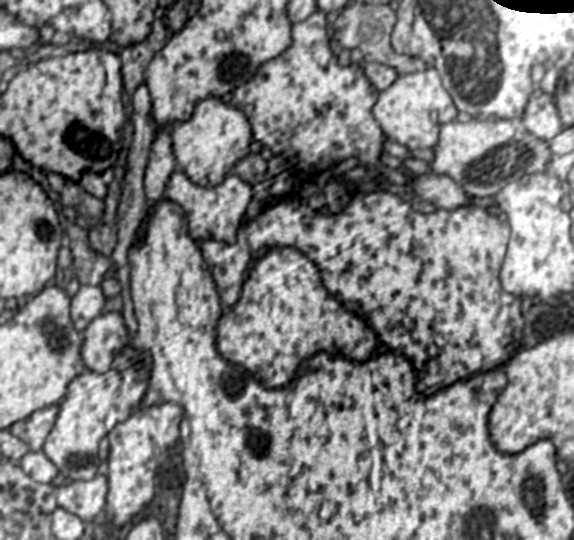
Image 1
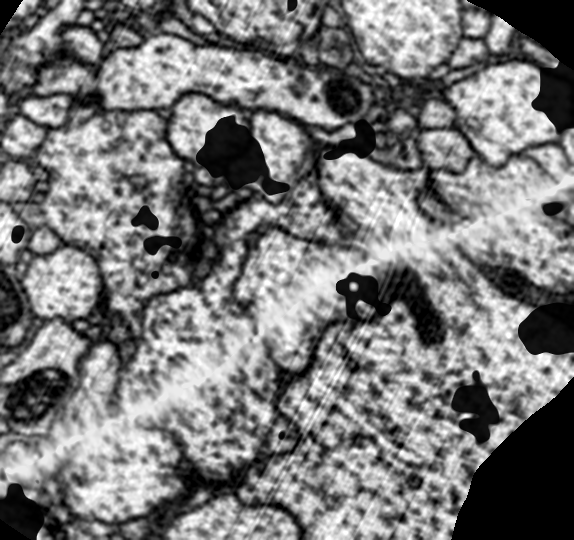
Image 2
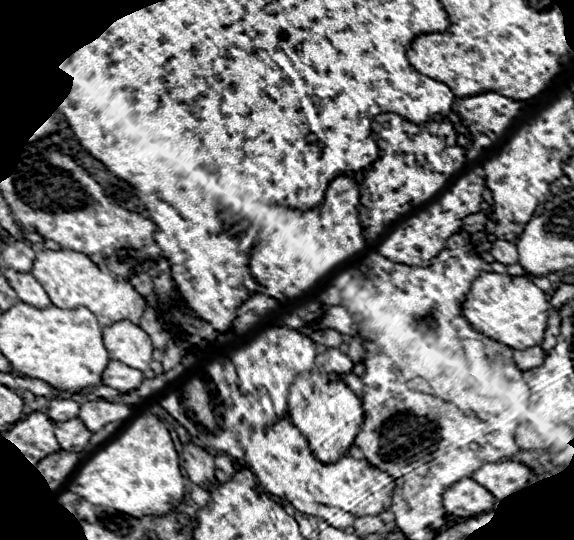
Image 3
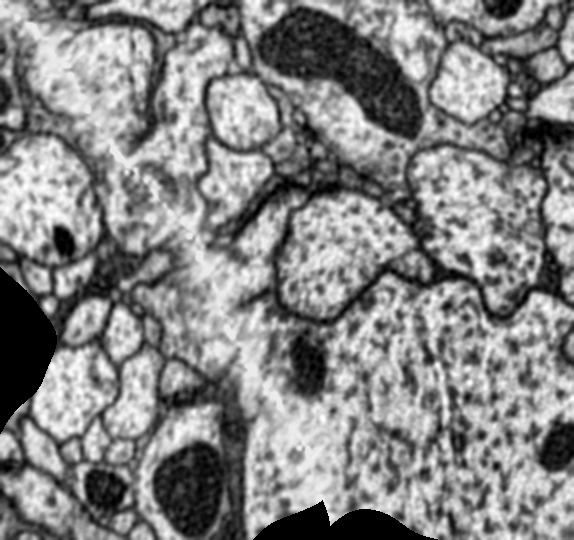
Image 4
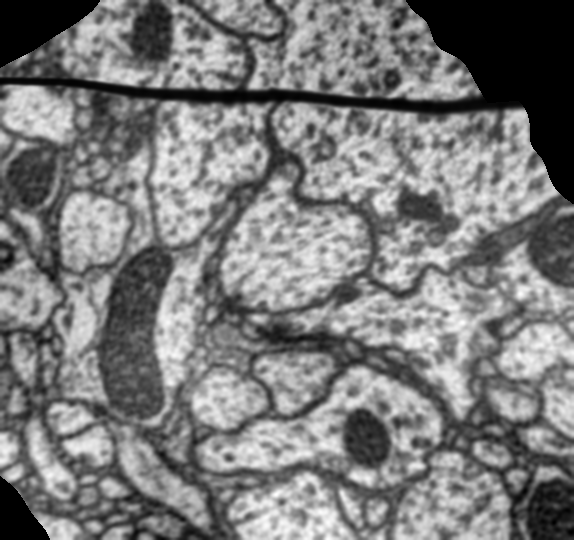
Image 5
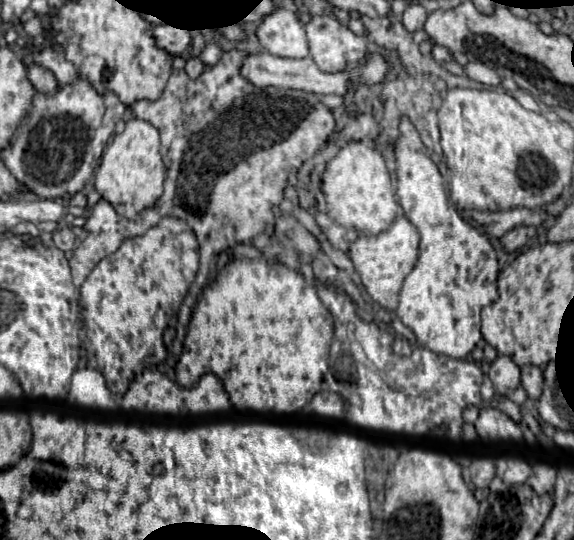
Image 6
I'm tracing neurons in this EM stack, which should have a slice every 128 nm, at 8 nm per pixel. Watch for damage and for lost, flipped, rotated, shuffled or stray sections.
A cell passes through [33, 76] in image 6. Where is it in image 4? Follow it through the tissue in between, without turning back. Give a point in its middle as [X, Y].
[538, 39]

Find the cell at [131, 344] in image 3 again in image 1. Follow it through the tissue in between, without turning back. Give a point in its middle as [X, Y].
[101, 341]

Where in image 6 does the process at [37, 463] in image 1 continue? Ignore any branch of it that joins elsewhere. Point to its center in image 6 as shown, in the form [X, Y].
[484, 470]

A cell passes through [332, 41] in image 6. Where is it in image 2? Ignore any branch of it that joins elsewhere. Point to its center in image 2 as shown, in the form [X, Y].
[53, 111]

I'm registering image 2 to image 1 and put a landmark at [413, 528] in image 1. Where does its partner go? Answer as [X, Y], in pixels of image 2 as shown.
[415, 511]

